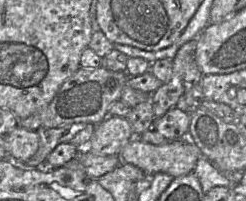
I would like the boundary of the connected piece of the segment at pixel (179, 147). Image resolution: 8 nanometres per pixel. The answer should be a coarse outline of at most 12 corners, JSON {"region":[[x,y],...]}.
{"region":[[133,137],[121,161],[146,174],[173,178],[201,158],[189,137],[153,145]]}

